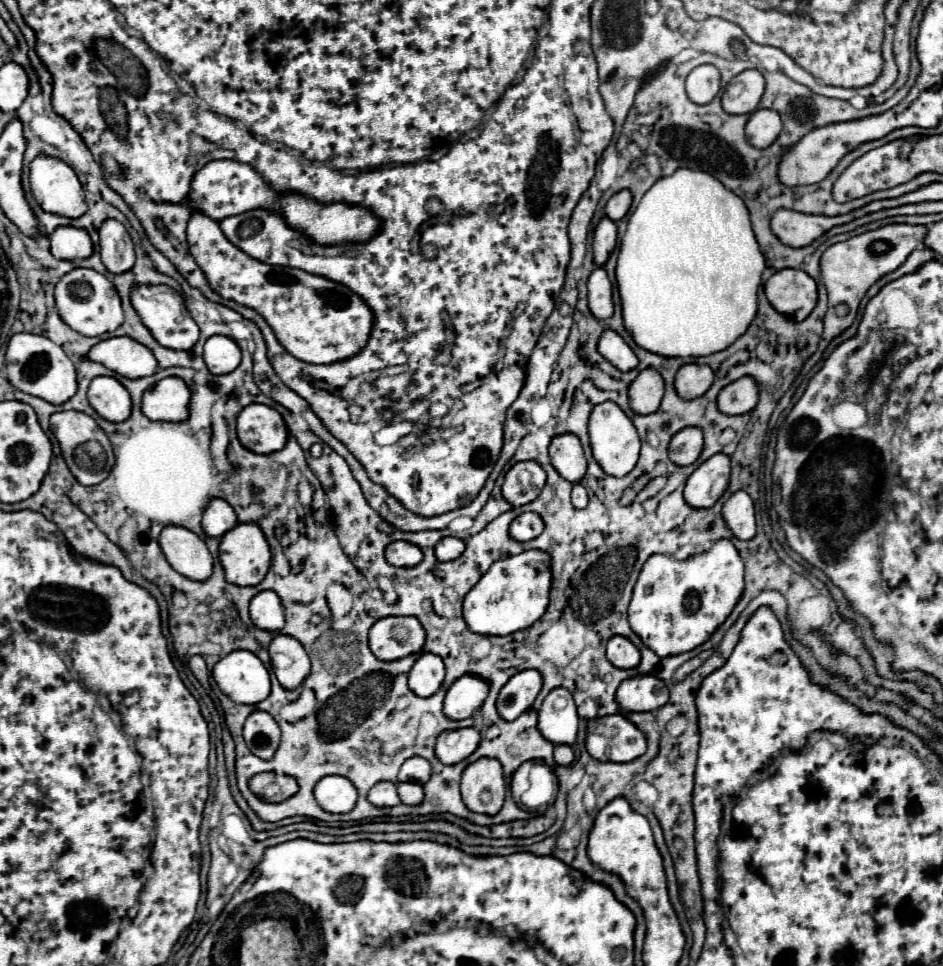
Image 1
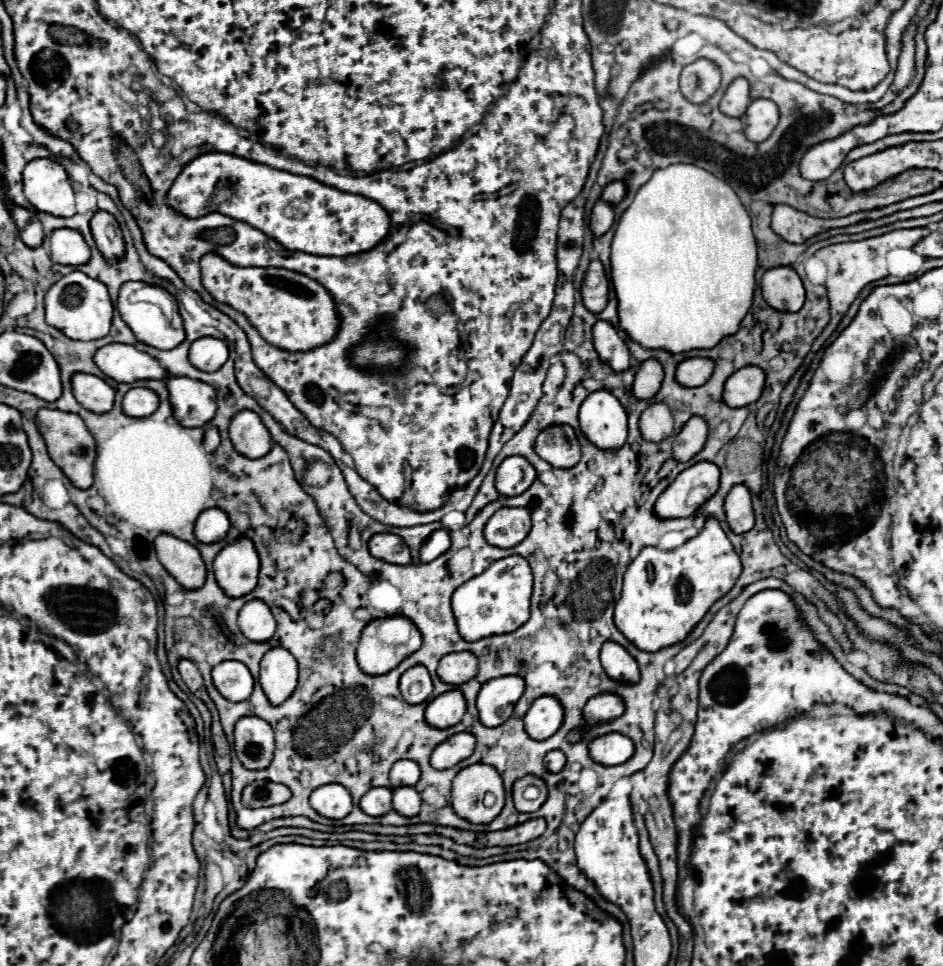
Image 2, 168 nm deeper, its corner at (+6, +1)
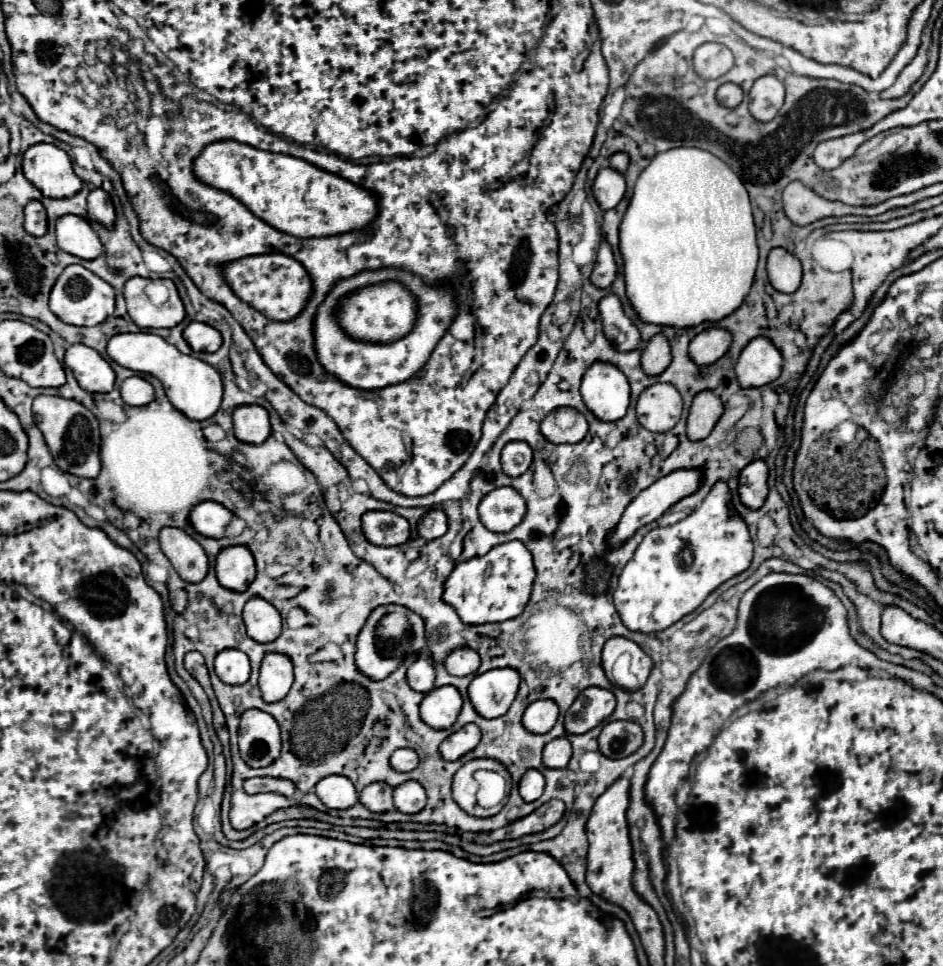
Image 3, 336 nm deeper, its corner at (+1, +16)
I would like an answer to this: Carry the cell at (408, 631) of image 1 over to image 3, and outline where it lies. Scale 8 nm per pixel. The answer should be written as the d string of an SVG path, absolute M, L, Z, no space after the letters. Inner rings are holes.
M391 604L391 606L379 606L379 608L375 608L375 610L371 612L367 624L363 626L359 638L357 638L357 650L355 650L355 666L357 666L357 670L359 670L361 674L369 676L371 680L383 680L383 678L387 678L391 672L395 672L395 670L399 668L399 664L401 664L407 656L411 656L411 654L429 654L427 640L425 640L425 628L423 628L423 626L425 626L425 624L423 624L421 616L417 616L415 612L411 612L411 610L405 608L405 606L393 606L393 604ZM391 612L401 612L401 614L407 616L407 620L409 620L409 624L411 624L413 642L409 642L409 644L397 644L397 646L383 646L383 648L381 648L381 646L375 644L375 626L377 626L377 622L379 622L385 614L391 614Z

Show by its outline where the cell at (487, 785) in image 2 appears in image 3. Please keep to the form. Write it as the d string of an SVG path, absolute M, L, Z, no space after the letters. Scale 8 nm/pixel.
M489 758L471 760L471 762L463 764L463 766L457 770L457 774L455 774L455 778L453 778L453 800L459 804L459 808L461 808L465 814L475 816L475 818L495 816L495 814L503 808L503 804L499 804L499 806L495 806L495 808L487 808L487 810L481 808L481 806L477 806L475 794L477 794L477 786L479 786L479 784L475 782L473 772L475 772L475 770L481 770L481 768L493 770L493 772L497 772L497 774L503 774L505 778L511 778L509 772L505 770L505 766L503 766L501 762L489 760Z

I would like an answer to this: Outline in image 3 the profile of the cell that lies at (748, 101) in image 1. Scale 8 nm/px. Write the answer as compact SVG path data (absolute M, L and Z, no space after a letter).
M729 82L729 84L723 84L723 86L717 88L717 102L721 106L735 108L735 106L741 104L741 100L743 100L743 92L741 92L741 88L737 84Z

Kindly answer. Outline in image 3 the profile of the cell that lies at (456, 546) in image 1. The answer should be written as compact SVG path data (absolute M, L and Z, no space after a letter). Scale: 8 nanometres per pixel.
M429 510L421 518L417 532L425 540L435 540L447 532L447 516L443 510Z

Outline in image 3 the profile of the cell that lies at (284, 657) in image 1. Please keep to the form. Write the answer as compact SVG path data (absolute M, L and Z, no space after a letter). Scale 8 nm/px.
M267 654L259 672L259 690L265 702L279 702L287 696L293 684L293 664L287 656Z

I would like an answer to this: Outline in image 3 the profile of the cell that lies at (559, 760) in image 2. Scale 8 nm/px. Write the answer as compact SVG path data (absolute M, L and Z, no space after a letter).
M565 736L551 740L543 750L543 764L547 768L567 768L571 760L571 744Z

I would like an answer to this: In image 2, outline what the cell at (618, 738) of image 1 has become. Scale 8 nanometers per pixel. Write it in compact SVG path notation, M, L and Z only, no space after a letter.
M606 733L588 745L590 757L602 765L620 765L634 755L634 743L622 733Z

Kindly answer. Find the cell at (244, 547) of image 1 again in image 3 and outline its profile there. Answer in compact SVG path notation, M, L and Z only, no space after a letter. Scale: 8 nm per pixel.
M229 546L219 552L215 572L223 588L245 592L255 580L255 560L245 546Z

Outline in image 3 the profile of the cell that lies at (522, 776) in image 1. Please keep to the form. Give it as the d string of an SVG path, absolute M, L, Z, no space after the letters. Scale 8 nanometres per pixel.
M527 770L519 782L519 794L525 802L537 800L543 794L543 788L545 788L545 778L539 770Z

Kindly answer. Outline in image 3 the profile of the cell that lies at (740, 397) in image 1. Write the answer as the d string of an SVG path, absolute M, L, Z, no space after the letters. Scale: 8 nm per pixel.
M757 336L743 348L735 364L735 374L743 388L761 388L779 378L781 366L783 356L777 346L769 338Z

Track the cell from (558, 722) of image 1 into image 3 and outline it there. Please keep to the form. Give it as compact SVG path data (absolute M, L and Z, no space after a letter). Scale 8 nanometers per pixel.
M535 700L523 714L523 726L533 734L549 732L557 722L559 708L553 700Z

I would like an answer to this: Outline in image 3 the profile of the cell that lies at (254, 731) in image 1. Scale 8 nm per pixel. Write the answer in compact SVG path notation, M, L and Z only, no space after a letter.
M255 708L247 710L239 724L239 752L251 768L263 768L277 760L281 752L277 720Z

